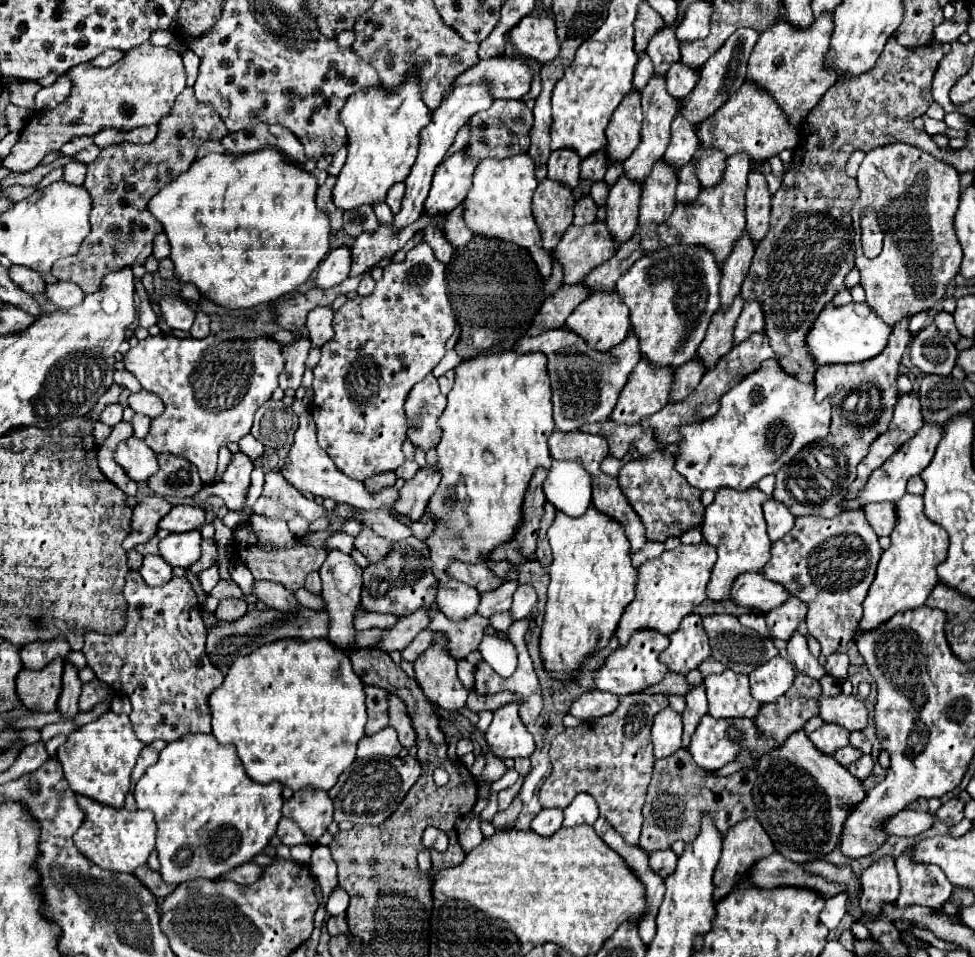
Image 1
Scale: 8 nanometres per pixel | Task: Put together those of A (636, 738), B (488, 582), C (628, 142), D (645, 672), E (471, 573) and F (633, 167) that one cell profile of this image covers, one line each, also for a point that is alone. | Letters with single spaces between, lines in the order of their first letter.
A
B E
C
D
F

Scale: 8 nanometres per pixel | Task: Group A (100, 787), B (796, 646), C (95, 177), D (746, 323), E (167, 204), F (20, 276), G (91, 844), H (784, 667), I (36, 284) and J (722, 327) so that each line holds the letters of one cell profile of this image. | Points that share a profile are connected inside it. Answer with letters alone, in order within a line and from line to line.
A
B
C
D
E
F I
G
H
J

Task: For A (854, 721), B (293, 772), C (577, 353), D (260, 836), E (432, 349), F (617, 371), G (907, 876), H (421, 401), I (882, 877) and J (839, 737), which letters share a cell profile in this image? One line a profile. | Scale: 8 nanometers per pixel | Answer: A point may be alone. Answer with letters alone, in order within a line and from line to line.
A
B
C F
D
E
G
H
I
J

